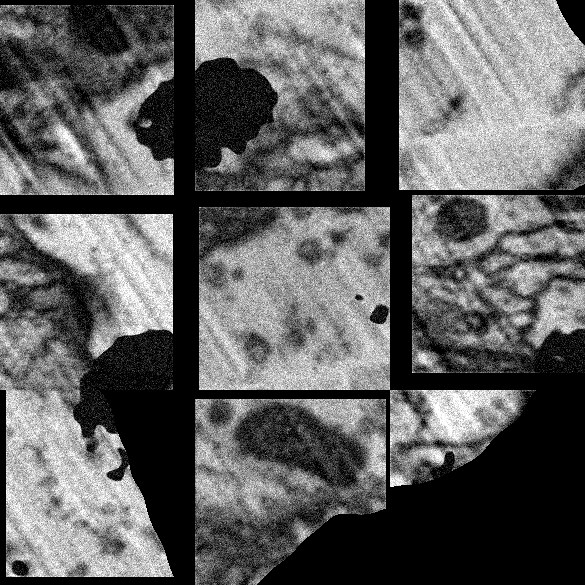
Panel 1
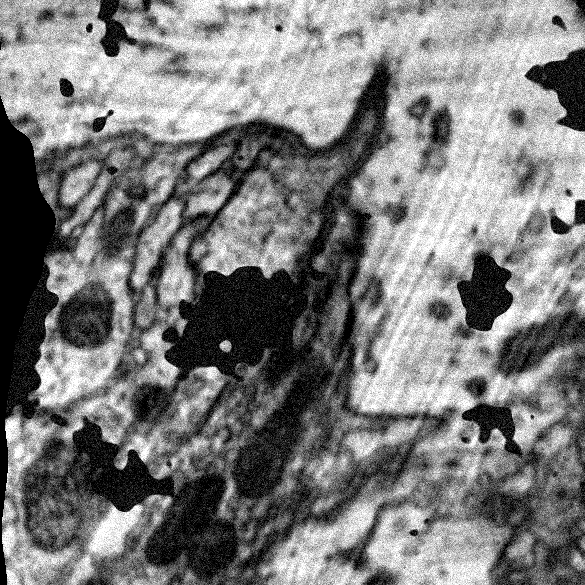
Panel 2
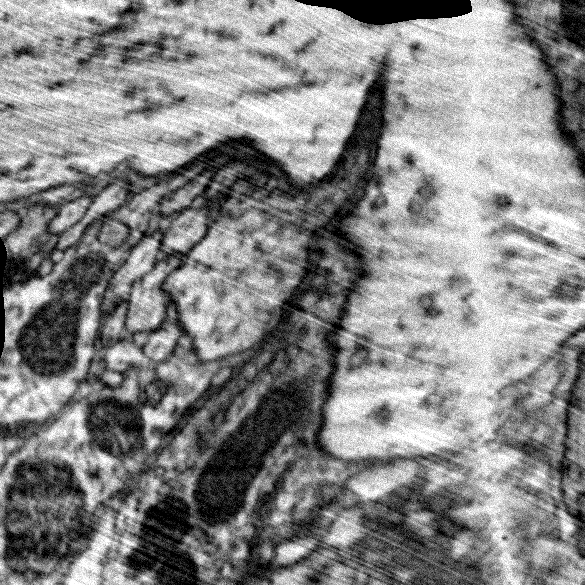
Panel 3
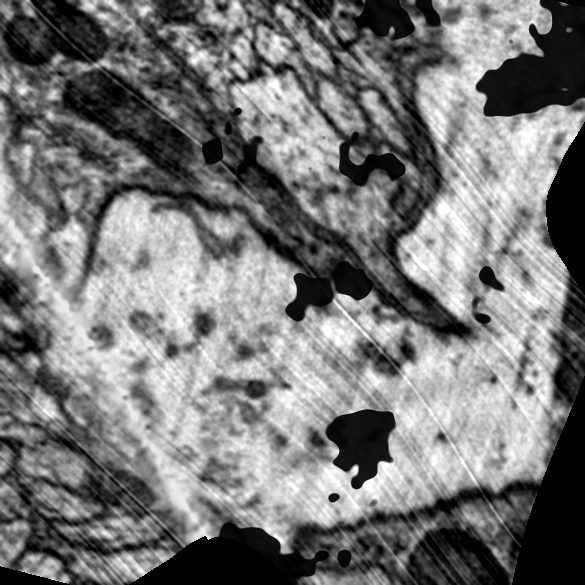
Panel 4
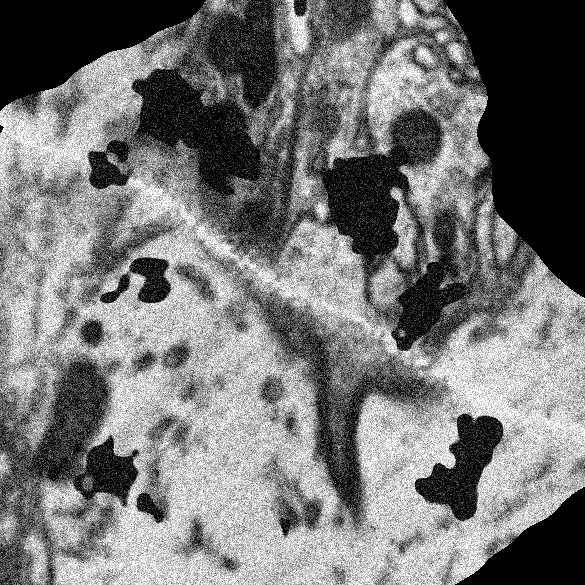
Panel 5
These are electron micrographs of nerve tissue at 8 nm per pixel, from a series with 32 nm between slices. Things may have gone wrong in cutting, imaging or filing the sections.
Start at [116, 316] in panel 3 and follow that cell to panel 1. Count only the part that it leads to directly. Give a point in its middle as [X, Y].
[490, 264]

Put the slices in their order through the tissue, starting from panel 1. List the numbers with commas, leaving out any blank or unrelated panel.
1, 5, 2, 4, 3

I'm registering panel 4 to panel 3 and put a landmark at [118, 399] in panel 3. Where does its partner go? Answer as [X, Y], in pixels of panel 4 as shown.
[203, 7]

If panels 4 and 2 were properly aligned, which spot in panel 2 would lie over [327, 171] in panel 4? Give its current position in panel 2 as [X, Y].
[275, 206]

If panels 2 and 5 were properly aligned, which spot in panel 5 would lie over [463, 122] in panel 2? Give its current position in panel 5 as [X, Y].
[272, 530]

